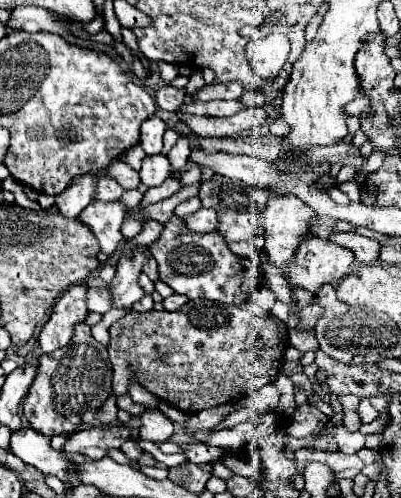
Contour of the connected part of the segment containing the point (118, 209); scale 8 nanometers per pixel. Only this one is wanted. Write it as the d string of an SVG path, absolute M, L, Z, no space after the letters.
M93 201L89 203L83 213L79 213L79 221L91 229L91 233L97 237L101 251L107 257L113 257L117 251L123 235L121 235L121 223L125 217L125 207L119 201L113 203L101 203Z

